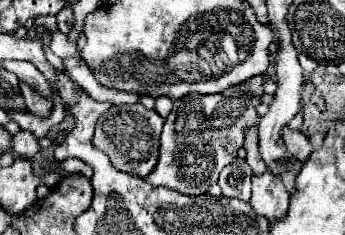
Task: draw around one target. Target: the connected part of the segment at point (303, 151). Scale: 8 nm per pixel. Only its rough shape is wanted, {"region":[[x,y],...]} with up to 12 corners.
{"region":[[281,129],[287,151],[301,163],[313,151],[301,131]]}

